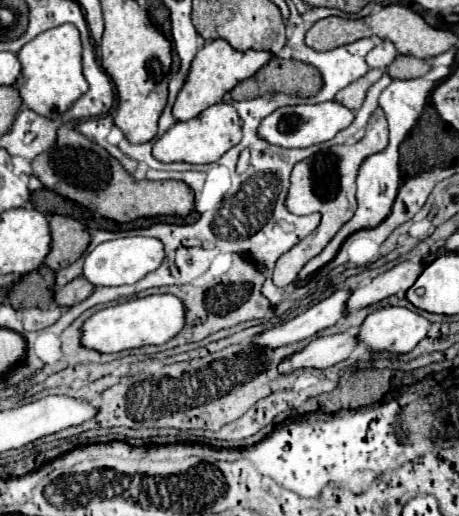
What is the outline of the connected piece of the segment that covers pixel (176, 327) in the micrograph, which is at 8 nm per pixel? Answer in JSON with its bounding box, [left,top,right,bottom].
[82,293,184,353]

